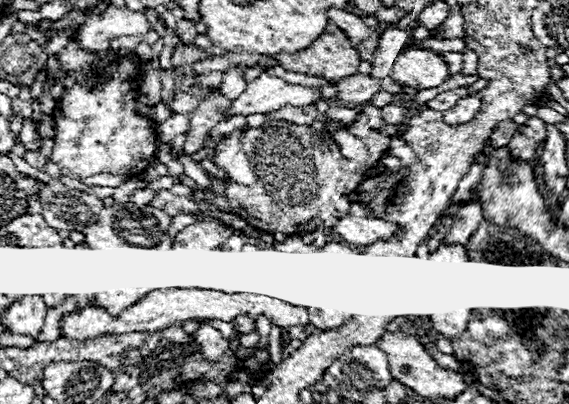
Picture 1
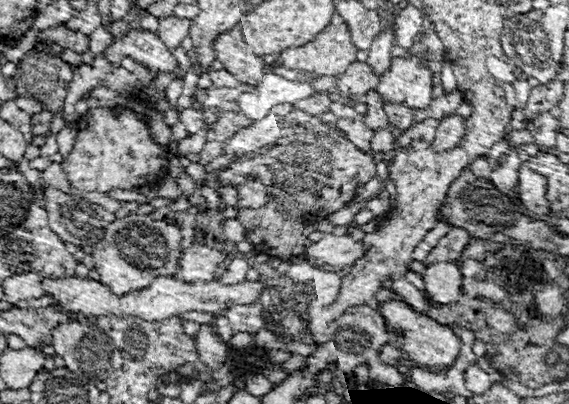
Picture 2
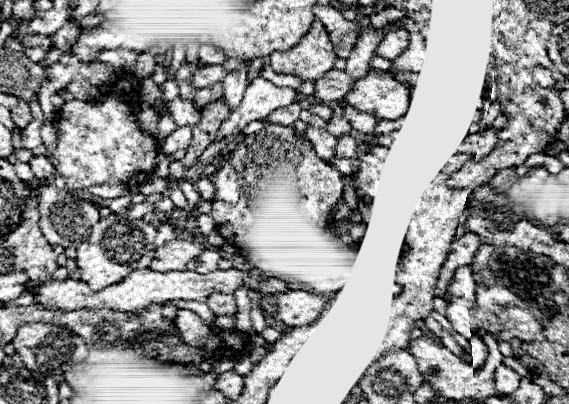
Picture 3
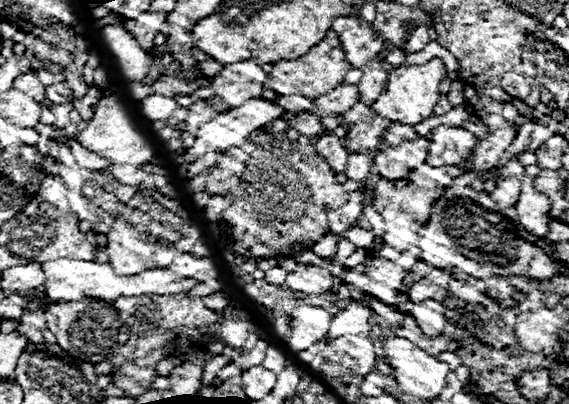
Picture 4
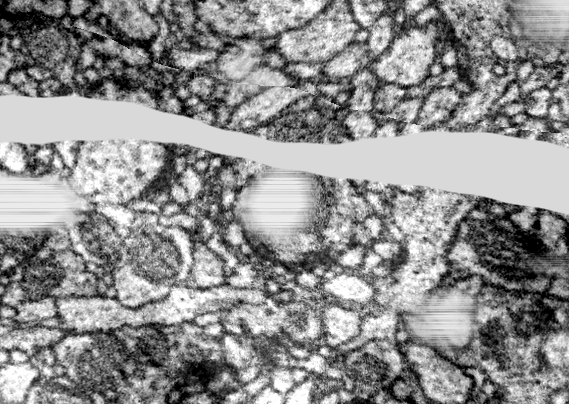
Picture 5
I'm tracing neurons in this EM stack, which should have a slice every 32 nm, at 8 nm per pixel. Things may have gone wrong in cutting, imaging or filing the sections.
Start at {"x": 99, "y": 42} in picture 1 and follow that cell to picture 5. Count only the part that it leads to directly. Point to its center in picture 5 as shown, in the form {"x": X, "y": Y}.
{"x": 126, "y": 11}

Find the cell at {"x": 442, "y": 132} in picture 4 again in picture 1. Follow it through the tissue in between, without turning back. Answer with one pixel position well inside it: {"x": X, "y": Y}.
{"x": 458, "y": 116}

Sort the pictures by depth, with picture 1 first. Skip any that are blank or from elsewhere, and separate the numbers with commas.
1, 3, 2, 5, 4

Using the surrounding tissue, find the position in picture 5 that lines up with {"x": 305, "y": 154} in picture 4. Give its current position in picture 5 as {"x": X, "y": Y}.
{"x": 332, "y": 131}

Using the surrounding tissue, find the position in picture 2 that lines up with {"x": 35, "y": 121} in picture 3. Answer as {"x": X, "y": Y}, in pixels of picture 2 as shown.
{"x": 54, "y": 127}

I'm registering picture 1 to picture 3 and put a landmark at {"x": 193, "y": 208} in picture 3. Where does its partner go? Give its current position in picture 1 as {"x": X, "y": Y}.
{"x": 206, "y": 191}

